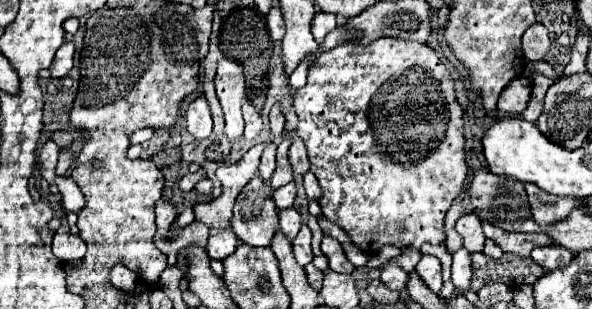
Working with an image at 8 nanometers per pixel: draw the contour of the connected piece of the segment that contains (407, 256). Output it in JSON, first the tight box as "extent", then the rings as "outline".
{"extent":[392,247,422,273],"outline":[[[406,247],[406,249],[402,249],[402,253],[400,253],[398,257],[394,257],[392,261],[398,263],[406,273],[412,273],[420,257],[422,257],[422,253],[420,253],[418,249],[414,249],[414,247]]]}

